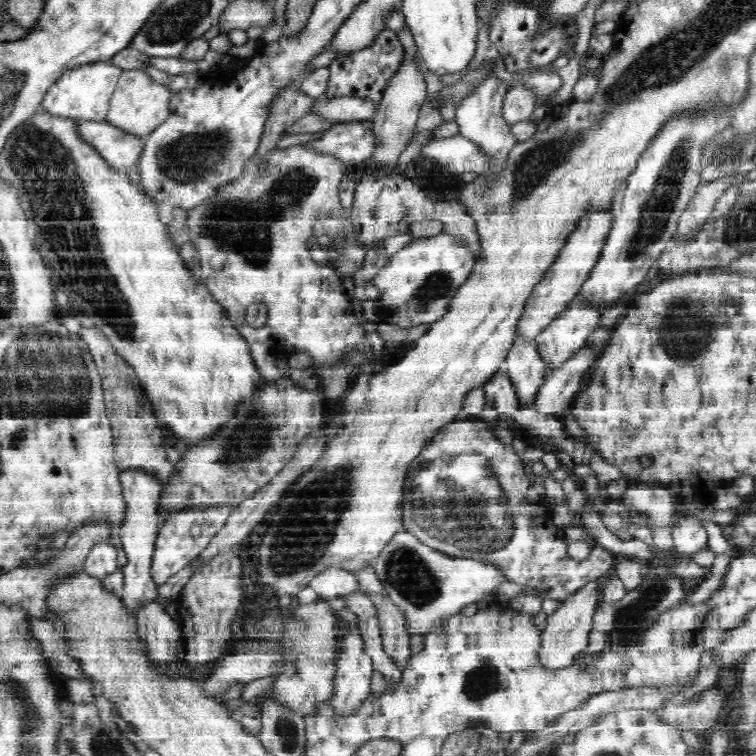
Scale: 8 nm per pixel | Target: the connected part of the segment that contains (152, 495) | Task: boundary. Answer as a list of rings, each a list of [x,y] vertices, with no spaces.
[[[142,469],[120,471],[119,481],[125,502],[126,518],[122,522],[122,528],[120,528],[116,541],[123,547],[128,558],[127,564],[122,567],[124,590],[122,590],[120,598],[126,603],[128,610],[137,616],[137,610],[142,605],[154,601],[158,594],[158,587],[154,584],[150,572],[155,542],[162,526],[158,507],[163,490],[160,479],[148,471],[142,471]]]

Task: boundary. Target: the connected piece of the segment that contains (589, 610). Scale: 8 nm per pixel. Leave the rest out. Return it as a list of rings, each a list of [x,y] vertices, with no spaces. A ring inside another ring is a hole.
[[[604,577],[591,580],[580,590],[573,592],[568,598],[559,601],[557,609],[547,616],[546,627],[543,630],[543,648],[541,651],[542,665],[556,670],[567,667],[574,658],[585,651],[589,644],[589,636],[594,622],[594,612],[601,602],[601,590]]]

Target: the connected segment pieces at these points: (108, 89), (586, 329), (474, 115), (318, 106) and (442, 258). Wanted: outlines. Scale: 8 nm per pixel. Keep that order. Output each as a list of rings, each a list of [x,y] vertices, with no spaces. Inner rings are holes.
[[[98,61],[66,70],[44,95],[41,110],[52,116],[82,121],[104,121],[123,70],[111,61]]]
[[[573,300],[568,306],[568,310],[560,313],[554,321],[551,322],[535,338],[537,352],[540,353],[541,360],[547,365],[548,372],[551,369],[558,369],[568,358],[572,358],[580,348],[587,346],[587,338],[599,326],[599,320],[603,314],[596,314],[596,309],[582,305],[580,301]]]
[[[488,76],[474,93],[460,102],[456,109],[455,121],[459,126],[459,134],[473,140],[491,161],[491,169],[484,172],[484,176],[490,176],[488,180],[496,181],[499,178],[498,174],[506,168],[512,146],[516,146],[517,143],[516,137],[510,131],[510,125],[502,114],[504,96],[509,89],[510,87],[498,77]]]
[[[324,94],[316,99],[311,112],[335,122],[372,122],[377,113],[376,102],[357,96],[341,96],[330,99]]]
[[[442,232],[433,237],[414,238],[395,252],[372,279],[382,304],[378,321],[410,328],[440,320],[448,312],[459,286],[467,281],[475,262],[473,252],[459,237]]]

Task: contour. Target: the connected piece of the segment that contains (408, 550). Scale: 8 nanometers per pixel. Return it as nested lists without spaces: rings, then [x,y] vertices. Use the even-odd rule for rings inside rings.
[[[400,530],[372,563],[375,575],[380,579],[386,594],[404,613],[409,634],[437,631],[447,618],[460,613],[468,604],[496,596],[496,590],[507,578],[495,566],[474,562],[472,558],[452,558],[416,540],[410,532]]]

